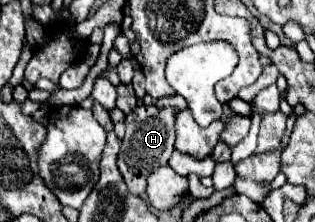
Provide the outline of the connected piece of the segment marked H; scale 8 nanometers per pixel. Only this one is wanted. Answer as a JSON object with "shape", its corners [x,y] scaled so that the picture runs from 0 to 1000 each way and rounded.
{"shape":[[[489,473],[432,482],[413,518],[400,518],[400,608],[387,626],[387,671],[375,689],[375,761],[406,833],[419,878],[457,878],[463,806],[483,761],[533,734],[552,680],[552,527],[565,500],[552,491],[502,491]]]}

